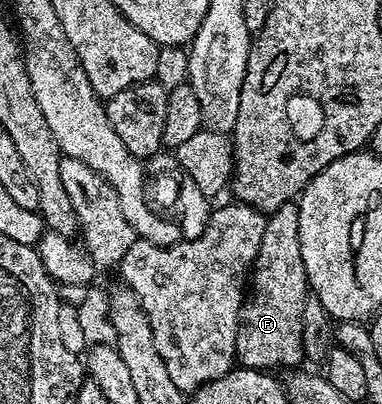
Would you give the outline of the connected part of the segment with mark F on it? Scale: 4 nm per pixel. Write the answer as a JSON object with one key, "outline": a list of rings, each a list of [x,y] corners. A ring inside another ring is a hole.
{"outline":[[[291,202],[266,216],[264,238],[252,269],[252,291],[238,321],[236,360],[241,367],[294,370],[303,363],[302,327],[307,295],[304,254],[300,254],[300,214],[297,203]]]}

